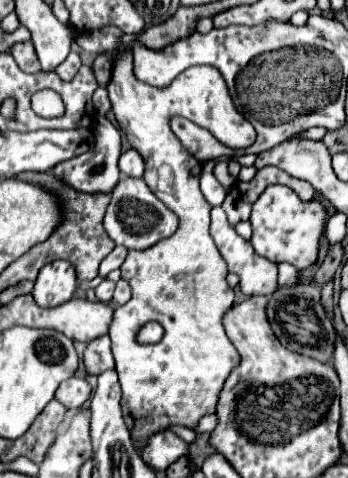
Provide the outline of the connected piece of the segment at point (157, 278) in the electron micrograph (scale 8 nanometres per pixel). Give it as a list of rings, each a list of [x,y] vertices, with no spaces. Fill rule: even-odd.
[[[103,26],[95,32],[83,32],[83,36],[77,40],[77,44],[83,50],[89,50],[93,54],[109,54],[115,64],[111,70],[111,80],[107,84],[109,100],[113,104],[115,118],[125,132],[131,146],[143,156],[145,160],[145,174],[143,180],[151,188],[151,192],[179,216],[179,228],[173,236],[167,240],[161,240],[159,244],[147,248],[147,252],[129,252],[123,266],[121,276],[131,286],[131,300],[125,306],[119,306],[115,310],[115,318],[109,328],[109,336],[113,342],[113,356],[115,356],[115,370],[119,374],[121,384],[121,410],[123,420],[131,432],[131,440],[135,444],[135,450],[141,454],[147,446],[147,440],[155,436],[155,432],[165,432],[171,426],[185,426],[189,430],[195,430],[199,420],[207,414],[215,414],[219,392],[223,390],[223,384],[227,380],[227,374],[231,374],[231,368],[239,362],[239,352],[227,338],[227,332],[223,328],[223,316],[231,310],[235,292],[227,284],[227,264],[221,258],[211,234],[209,234],[209,212],[211,206],[205,200],[205,196],[199,190],[199,170],[197,160],[189,154],[189,150],[177,140],[177,136],[171,130],[171,118],[185,116],[187,120],[195,122],[197,126],[209,130],[213,136],[229,148],[247,148],[255,142],[255,128],[235,110],[233,100],[229,96],[229,90],[225,86],[223,76],[213,66],[191,66],[185,72],[181,72],[173,84],[167,88],[155,88],[139,82],[133,74],[133,54],[127,52],[127,46],[121,42],[123,32],[115,26]],[[159,166],[171,166],[171,170],[177,170],[177,184],[175,194],[165,194],[155,188],[157,184],[157,168]],[[151,320],[157,320],[165,334],[163,340],[157,344],[137,344],[135,334],[139,328]]]

